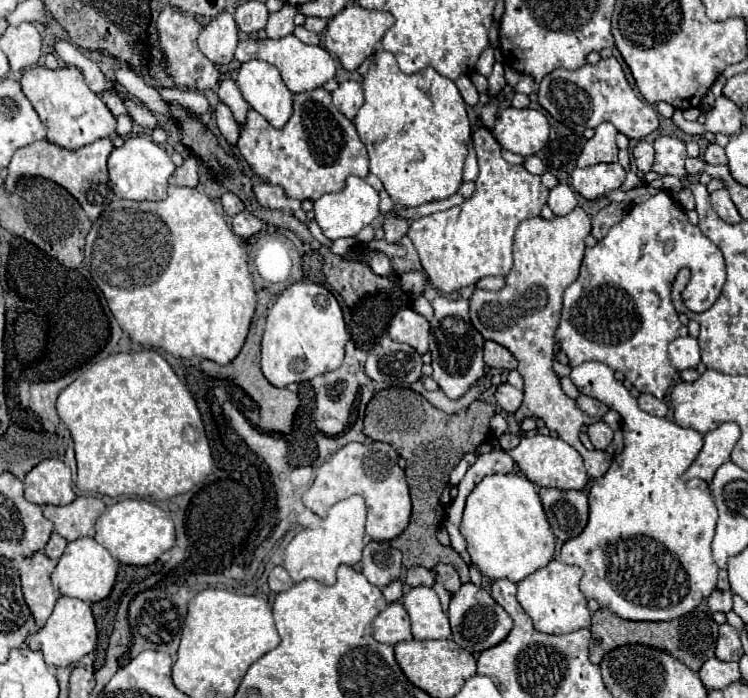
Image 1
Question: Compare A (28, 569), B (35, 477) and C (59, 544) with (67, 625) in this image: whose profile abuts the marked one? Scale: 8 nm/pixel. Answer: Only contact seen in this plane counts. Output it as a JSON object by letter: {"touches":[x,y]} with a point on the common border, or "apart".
{"A":{"touches":[51,613]},"B":"apart","C":"apart"}

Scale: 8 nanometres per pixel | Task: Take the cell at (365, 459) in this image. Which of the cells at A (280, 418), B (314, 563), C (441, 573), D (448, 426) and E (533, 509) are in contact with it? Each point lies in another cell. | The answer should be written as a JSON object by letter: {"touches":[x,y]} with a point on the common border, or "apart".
{"A":"apart","B":{"touches":[343,499]},"C":"apart","D":{"touches":[390,445]},"E":"apart"}

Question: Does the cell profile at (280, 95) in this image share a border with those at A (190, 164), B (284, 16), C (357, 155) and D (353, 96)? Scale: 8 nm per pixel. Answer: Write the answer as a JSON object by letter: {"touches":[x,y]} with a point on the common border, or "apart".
{"A":"apart","B":"apart","C":{"touches":[268,121]},"D":"apart"}

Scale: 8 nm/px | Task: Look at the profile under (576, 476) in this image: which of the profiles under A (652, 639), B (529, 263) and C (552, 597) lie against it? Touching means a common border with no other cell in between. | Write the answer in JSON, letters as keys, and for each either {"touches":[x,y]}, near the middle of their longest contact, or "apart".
{"A":"apart","B":{"touches":[578,453]},"C":"apart"}

